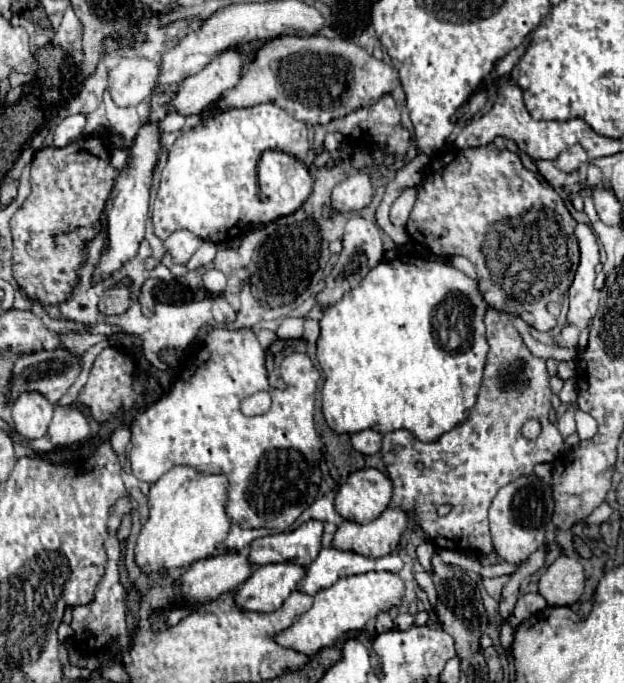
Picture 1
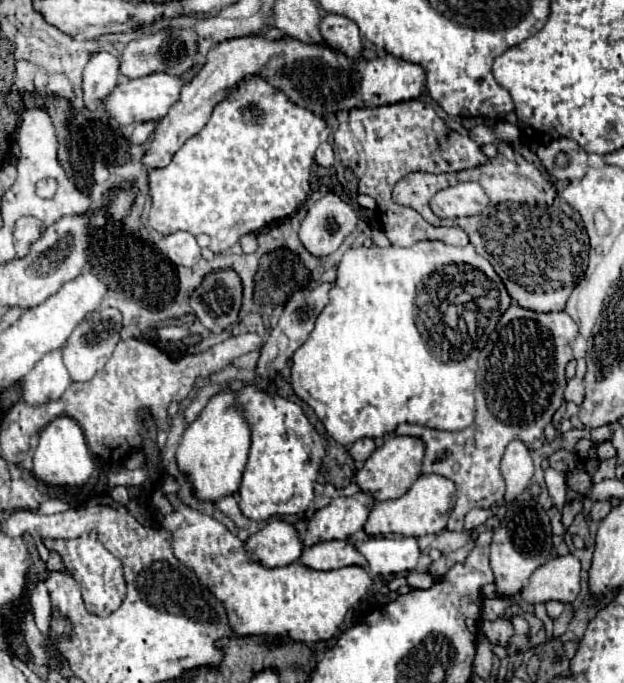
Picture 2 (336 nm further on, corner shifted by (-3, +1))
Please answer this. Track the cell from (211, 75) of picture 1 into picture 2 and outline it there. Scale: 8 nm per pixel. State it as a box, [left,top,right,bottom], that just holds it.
[104,74,182,124]

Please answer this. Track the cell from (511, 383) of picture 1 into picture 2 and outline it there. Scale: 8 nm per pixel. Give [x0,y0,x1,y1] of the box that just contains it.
[396,302,578,532]

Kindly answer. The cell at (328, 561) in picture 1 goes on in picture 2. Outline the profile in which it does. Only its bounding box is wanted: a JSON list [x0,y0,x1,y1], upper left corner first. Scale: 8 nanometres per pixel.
[358,538,420,574]

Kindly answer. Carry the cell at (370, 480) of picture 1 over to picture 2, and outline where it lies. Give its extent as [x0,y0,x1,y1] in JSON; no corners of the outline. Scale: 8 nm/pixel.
[356,436,424,500]

